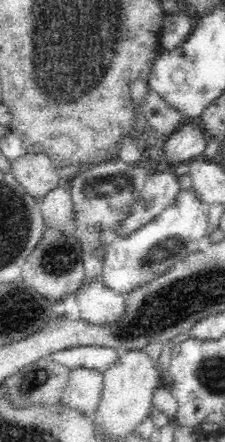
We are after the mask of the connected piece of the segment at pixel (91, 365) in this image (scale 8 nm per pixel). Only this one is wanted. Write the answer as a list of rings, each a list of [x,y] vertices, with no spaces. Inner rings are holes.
[[[73,347],[70,349],[51,353],[52,360],[61,363],[64,367],[74,370],[78,368],[92,371],[104,371],[110,369],[118,361],[118,352],[114,348],[103,347]]]

